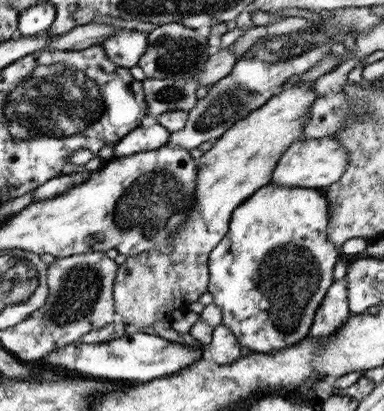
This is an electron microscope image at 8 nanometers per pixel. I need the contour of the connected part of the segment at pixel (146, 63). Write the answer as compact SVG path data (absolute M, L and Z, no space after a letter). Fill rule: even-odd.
M175 23L163 24L151 30L147 52L141 56L138 66L143 69L148 79L169 79L171 77L193 76L199 78L209 57L209 41L197 30Z

